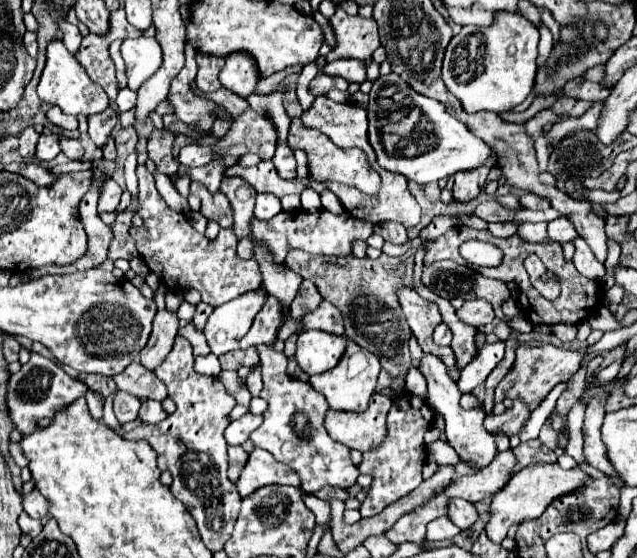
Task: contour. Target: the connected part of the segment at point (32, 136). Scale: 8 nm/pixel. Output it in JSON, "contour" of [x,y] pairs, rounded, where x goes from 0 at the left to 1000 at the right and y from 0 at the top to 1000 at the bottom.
{"contour":[[[42,228],[33,242],[30,242],[30,274],[33,281],[52,281],[55,278],[55,256],[58,256],[61,242],[52,228]]]}

